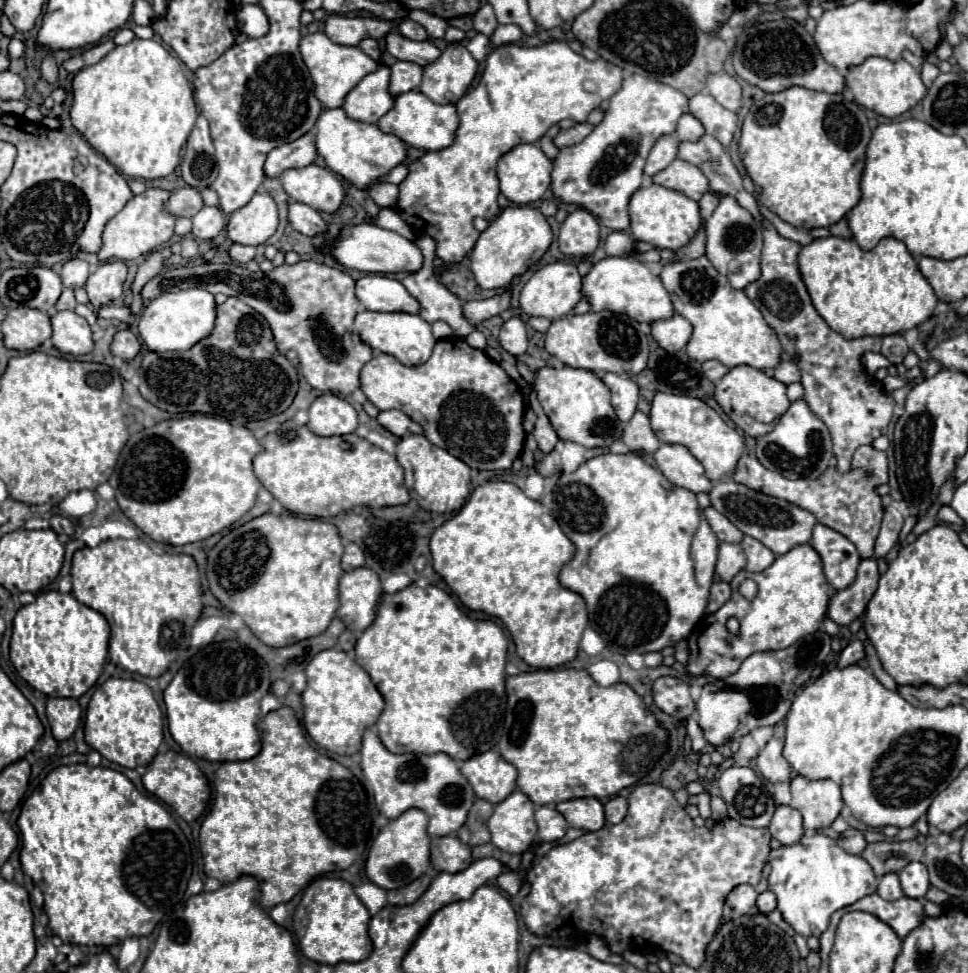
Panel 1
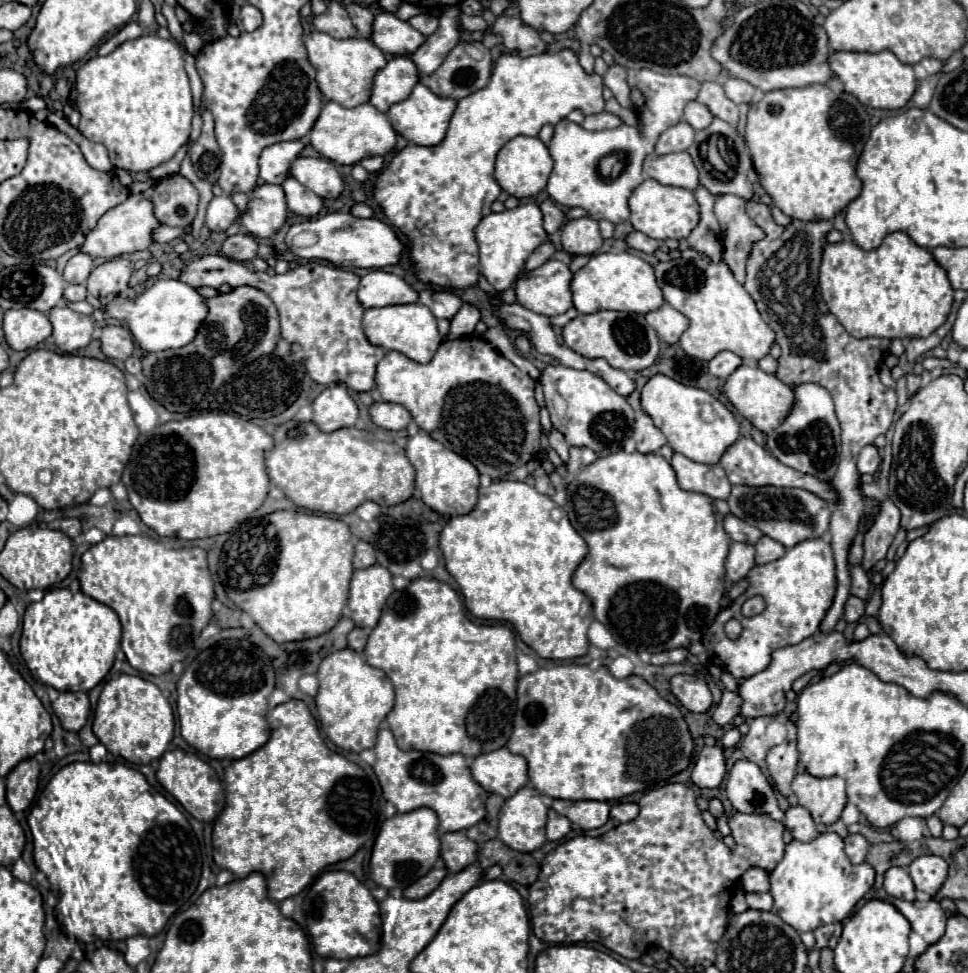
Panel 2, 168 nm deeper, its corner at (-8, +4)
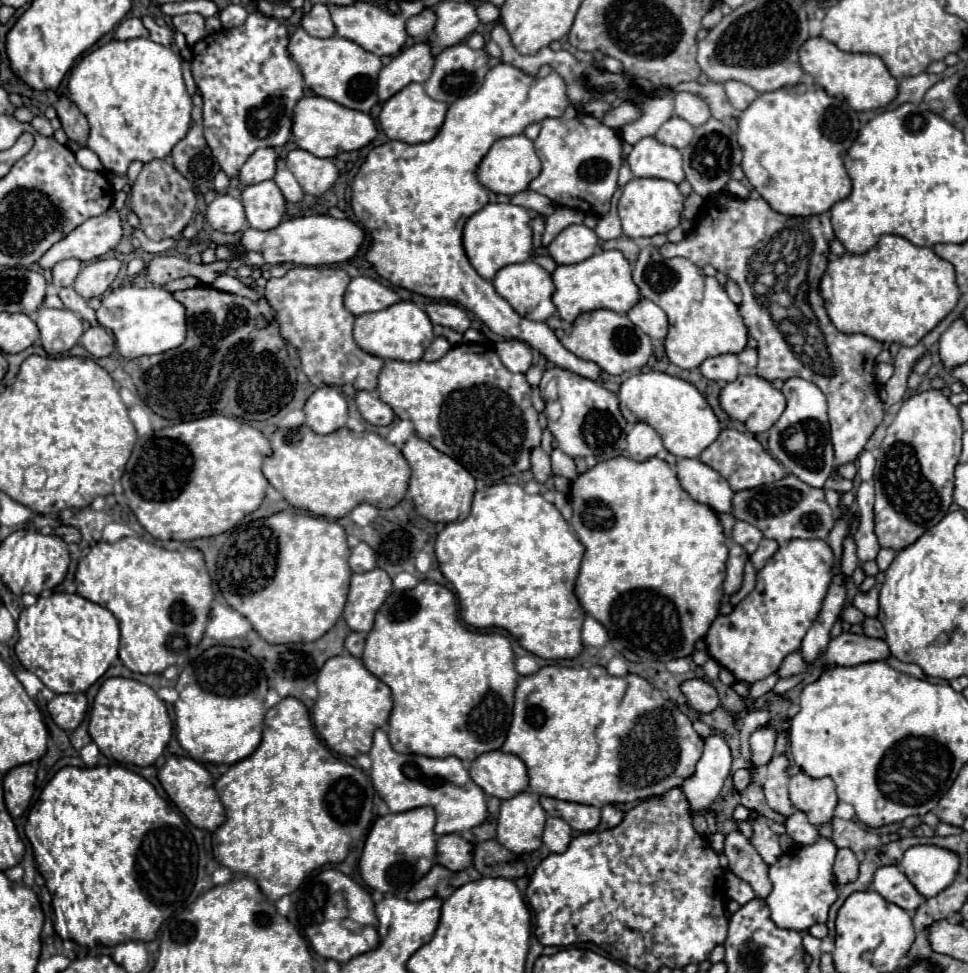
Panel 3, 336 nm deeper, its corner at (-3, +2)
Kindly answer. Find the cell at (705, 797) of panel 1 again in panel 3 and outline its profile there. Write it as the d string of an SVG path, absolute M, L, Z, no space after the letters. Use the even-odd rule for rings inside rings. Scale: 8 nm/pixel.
M731 832L725 836L725 850L729 858L729 870L733 870L741 880L749 882L757 898L767 898L771 892L771 882L767 876L769 866L761 860L755 848L741 832Z

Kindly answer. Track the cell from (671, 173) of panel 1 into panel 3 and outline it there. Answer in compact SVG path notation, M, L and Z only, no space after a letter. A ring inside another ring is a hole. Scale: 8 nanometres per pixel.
M651 136L639 140L633 146L627 162L637 178L661 178L675 184L681 184L685 180L681 152L677 148L657 142Z

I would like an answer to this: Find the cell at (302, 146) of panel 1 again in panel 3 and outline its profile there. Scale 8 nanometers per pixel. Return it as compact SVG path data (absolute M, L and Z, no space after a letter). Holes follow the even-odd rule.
M259 148L241 168L239 180L245 184L259 184L265 180L271 180L275 176L275 164L277 164L277 150L275 148Z

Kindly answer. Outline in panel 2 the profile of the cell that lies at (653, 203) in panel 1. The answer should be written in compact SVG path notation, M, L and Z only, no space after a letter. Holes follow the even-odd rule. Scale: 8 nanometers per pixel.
M652 178L644 180L630 196L630 222L636 232L642 232L654 240L680 240L690 234L690 230L698 224L698 202L694 194L686 188L664 186Z

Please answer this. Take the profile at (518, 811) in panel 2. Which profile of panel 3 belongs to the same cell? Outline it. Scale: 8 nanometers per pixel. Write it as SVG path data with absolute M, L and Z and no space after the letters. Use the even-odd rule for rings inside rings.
M529 792L503 800L497 820L497 842L515 854L533 852L541 846L545 818L539 798Z

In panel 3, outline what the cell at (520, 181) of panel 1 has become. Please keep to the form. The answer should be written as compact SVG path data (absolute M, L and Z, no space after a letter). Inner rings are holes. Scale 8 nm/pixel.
M519 134L519 136L509 136L509 138L497 140L491 146L491 150L487 152L487 156L483 158L483 162L479 164L477 176L479 176L479 182L487 190L491 190L495 194L513 196L513 194L519 194L519 192L527 190L529 182L533 178L537 178L539 172L541 172L541 160L535 154L533 142L525 134Z

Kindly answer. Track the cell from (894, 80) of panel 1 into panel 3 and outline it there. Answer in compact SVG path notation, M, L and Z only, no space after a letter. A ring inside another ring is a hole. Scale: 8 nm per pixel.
M809 38L801 46L801 68L815 78L815 82L835 98L843 98L853 110L877 110L897 98L899 82L891 76L885 62L875 54L843 52L825 38Z

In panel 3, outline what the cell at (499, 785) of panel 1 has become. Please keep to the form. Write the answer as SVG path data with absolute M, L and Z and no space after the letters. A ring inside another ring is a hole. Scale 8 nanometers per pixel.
M501 750L481 754L473 760L469 766L469 776L483 788L483 792L501 800L513 798L513 794L519 794L529 786L527 770L521 758Z

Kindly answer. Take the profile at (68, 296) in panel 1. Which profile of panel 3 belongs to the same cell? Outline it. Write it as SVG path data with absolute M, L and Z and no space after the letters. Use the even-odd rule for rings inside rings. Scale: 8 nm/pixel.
M61 288L59 298L63 300L65 308L69 308L69 310L81 314L87 322L93 322L93 320L95 320L95 310L91 310L91 308L87 306L85 298L81 298L73 288Z

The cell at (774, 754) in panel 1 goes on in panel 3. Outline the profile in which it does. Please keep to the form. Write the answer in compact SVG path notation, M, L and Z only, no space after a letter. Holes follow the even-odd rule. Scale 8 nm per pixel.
M787 754L773 756L771 762L767 764L767 778L765 778L765 784L763 784L767 804L783 816L793 814L793 810L795 810L791 800L789 800L789 794L787 794L787 782L789 782L787 768L789 768Z

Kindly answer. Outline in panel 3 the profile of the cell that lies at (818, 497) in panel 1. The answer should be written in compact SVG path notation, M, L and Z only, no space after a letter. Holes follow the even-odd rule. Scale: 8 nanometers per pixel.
M727 428L719 434L719 438L717 438L717 442L713 442L713 446L703 450L701 462L711 466L713 470L717 470L729 482L733 492L755 488L761 484L771 484L771 482L777 482L787 476L787 470L771 454L767 454L765 448L755 438L747 438L745 434L741 434L737 430L727 430Z

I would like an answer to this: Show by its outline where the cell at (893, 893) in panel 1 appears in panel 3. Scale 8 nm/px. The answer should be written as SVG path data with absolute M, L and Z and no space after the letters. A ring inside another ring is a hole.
M883 866L877 870L873 876L873 890L903 910L917 910L917 906L925 900L899 866Z

